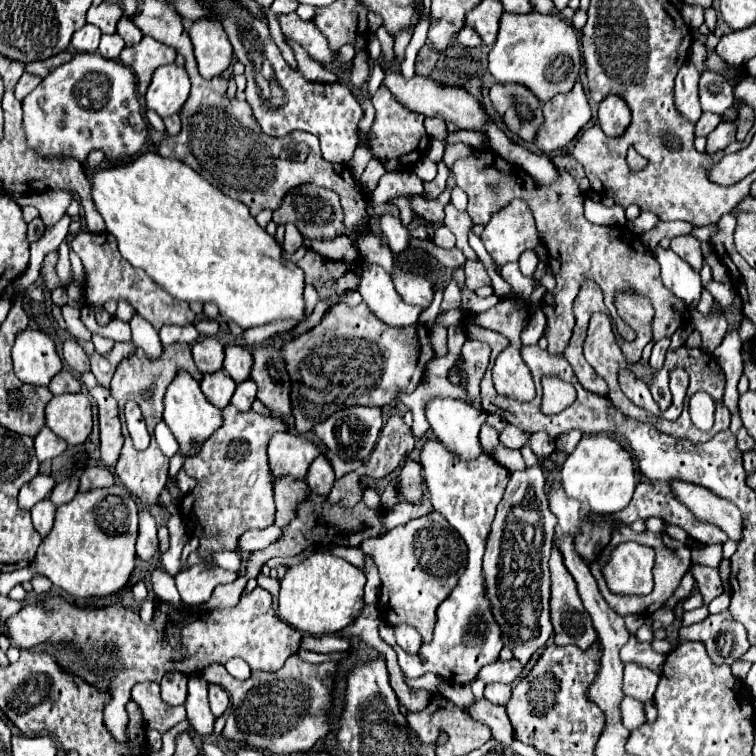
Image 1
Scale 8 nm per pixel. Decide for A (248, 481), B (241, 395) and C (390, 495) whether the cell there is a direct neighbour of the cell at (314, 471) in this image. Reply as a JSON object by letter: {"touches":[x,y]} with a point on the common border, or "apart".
{"A":"apart","B":"apart","C":"apart"}

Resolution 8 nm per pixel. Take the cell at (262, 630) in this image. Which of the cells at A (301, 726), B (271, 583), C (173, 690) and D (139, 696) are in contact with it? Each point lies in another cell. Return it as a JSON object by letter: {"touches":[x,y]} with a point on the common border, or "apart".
{"A":{"touches":[276,669]},"B":{"touches":[270,595]},"C":{"touches":[172,670]},"D":{"touches":[139,682]}}

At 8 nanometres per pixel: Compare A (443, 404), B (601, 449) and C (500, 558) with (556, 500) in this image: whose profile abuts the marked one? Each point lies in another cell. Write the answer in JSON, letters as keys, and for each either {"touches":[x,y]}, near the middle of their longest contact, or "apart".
{"A":"apart","B":{"touches":[567,495]},"C":{"touches":[551,511]}}

